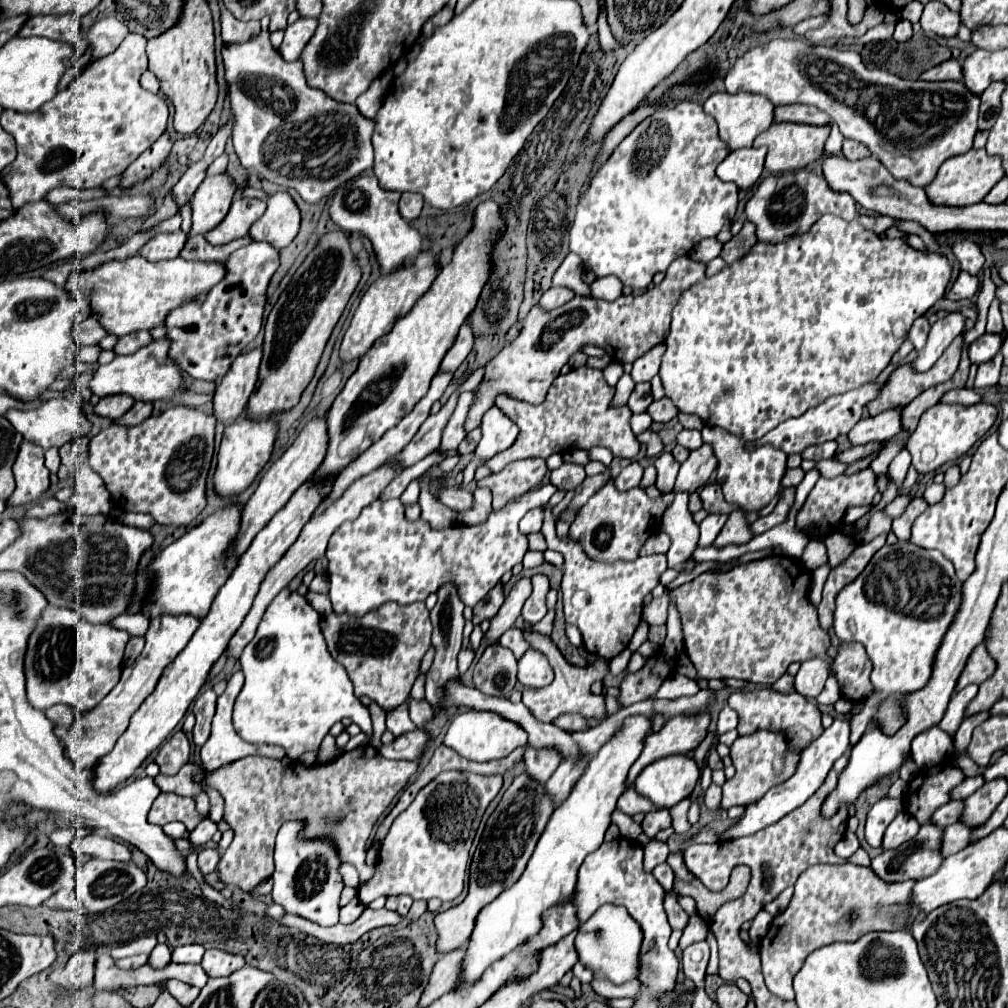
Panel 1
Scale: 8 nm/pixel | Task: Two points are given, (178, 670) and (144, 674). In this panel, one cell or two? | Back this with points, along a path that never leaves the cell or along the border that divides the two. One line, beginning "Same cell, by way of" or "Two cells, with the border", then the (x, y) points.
Two cells, with the border (134, 713), (143, 704), (143, 701), (146, 701), (147, 697), (153, 693), (167, 665), (170, 665), (175, 660), (175, 657), (185, 649), (194, 634)

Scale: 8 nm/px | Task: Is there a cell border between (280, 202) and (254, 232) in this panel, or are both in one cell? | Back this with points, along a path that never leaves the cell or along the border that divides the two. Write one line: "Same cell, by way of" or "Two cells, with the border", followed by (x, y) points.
Same cell, by way of (269, 218)

